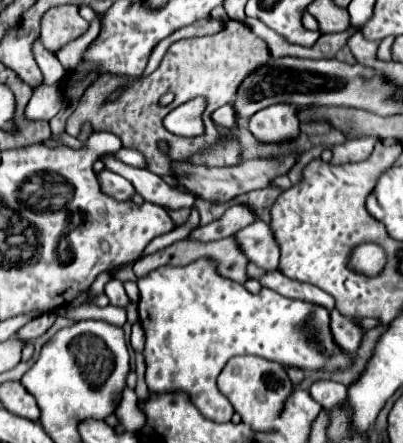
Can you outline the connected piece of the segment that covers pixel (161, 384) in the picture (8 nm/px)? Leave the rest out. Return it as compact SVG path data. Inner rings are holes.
M199 259L185 267L159 267L151 271L147 277L137 281L141 305L139 317L145 329L145 363L147 363L147 387L149 391L163 393L163 391L185 391L191 395L191 401L201 411L203 417L225 423L231 421L233 407L217 389L217 377L223 365L239 355L259 355L269 361L277 361L283 365L293 365L301 369L343 369L351 363L349 355L343 353L331 337L330 312L322 306L287 299L271 289L261 289L257 295L251 295L241 283L229 281L215 273L215 263L207 259Z

